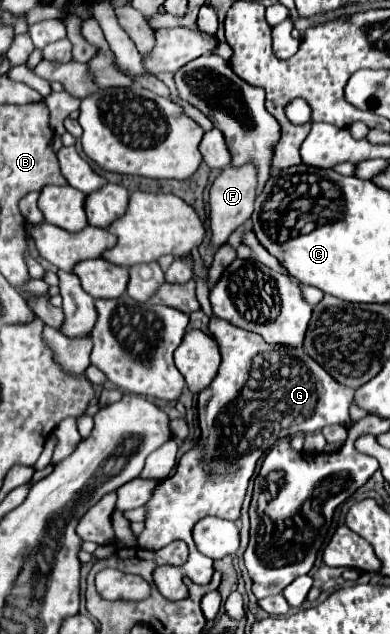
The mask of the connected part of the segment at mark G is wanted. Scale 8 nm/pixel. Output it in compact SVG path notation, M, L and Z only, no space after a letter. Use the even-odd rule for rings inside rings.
M218 317L210 319L208 329L220 345L222 363L212 385L198 395L199 446L180 457L174 475L158 481L158 487L146 503L146 527L138 535L138 545L148 551L162 549L176 539L188 543L189 556L184 565L160 565L152 573L158 591L172 601L186 597L186 585L182 583L184 575L198 585L210 582L213 560L198 553L192 527L206 515L232 521L240 517L242 501L258 459L268 451L268 437L314 433L334 423L348 427L350 407L354 403L354 389L338 385L338 381L334 381L302 347L270 345L260 335ZM220 477L226 477L226 481L210 481Z

